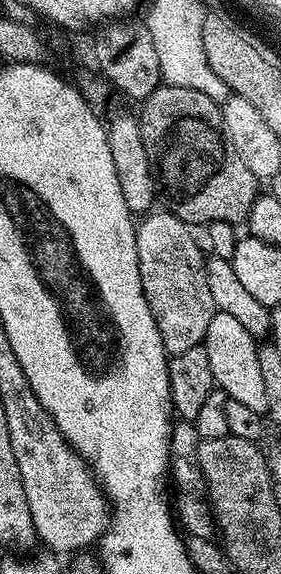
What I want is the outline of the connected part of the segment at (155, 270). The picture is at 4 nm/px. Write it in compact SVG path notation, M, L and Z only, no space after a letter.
M156 210L145 215L139 221L136 230L135 246L138 248L139 276L142 278L143 294L146 296L155 323L158 324L164 350L170 356L201 345L208 332L210 321L217 312L214 296L211 295L205 276L206 256L203 247L200 248L192 233L194 232L191 225L169 210L162 212Z

